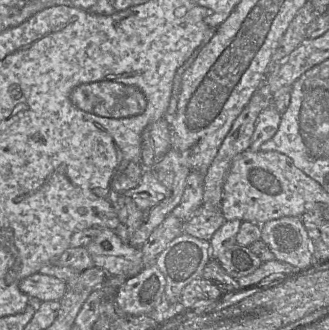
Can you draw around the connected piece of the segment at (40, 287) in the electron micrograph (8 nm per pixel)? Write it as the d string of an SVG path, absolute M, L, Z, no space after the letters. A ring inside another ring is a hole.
M38 272L23 279L19 288L32 300L40 303L60 300L66 292L67 283L57 277Z

